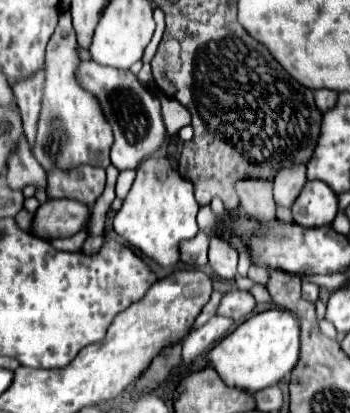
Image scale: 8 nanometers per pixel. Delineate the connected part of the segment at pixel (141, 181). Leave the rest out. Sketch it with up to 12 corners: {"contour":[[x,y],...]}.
{"contour":[[147,158],[113,218],[161,268],[197,234],[199,204],[167,158]]}

